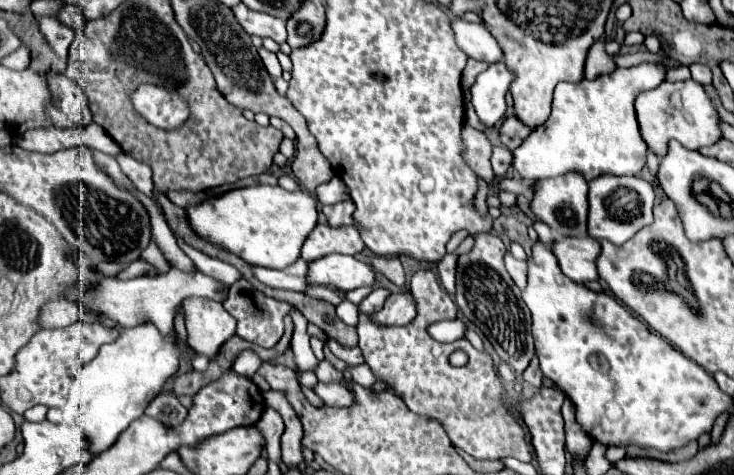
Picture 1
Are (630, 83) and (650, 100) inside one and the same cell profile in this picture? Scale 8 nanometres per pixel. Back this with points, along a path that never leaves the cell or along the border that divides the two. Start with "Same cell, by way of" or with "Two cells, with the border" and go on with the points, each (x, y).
Two cells, with the border (648, 149), (640, 132), (637, 112), (634, 106), (635, 99), (643, 91), (655, 89), (665, 80)

